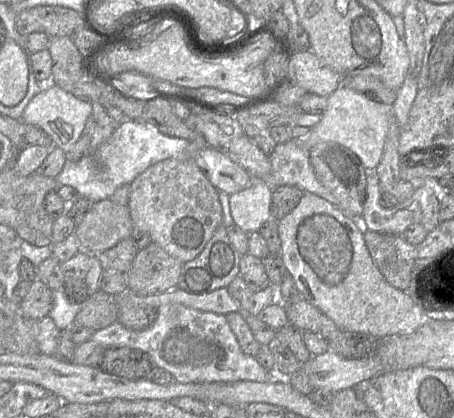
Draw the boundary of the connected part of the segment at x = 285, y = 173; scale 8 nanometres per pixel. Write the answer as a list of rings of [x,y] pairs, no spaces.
[[[290,140],[277,144],[268,156],[271,173],[264,178],[264,183],[273,189],[281,185],[291,185],[303,192],[316,194],[337,207],[337,200],[318,180],[310,163],[308,151],[299,141]]]

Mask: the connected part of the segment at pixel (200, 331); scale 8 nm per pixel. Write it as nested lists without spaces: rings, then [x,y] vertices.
[[[181,304],[160,306],[156,322],[146,330],[128,329],[117,320],[95,331],[91,340],[103,347],[126,346],[140,349],[148,354],[154,366],[171,373],[179,383],[267,382],[274,378],[256,357],[241,350],[226,315],[203,312]]]

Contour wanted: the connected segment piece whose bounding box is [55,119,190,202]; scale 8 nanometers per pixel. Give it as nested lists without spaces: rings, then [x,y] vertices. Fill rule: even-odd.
[[[125,119],[95,151],[77,161],[66,160],[55,180],[58,187],[72,186],[93,202],[109,199],[116,189],[130,185],[148,167],[170,158],[185,158],[189,143],[186,139],[163,134],[145,121]]]

